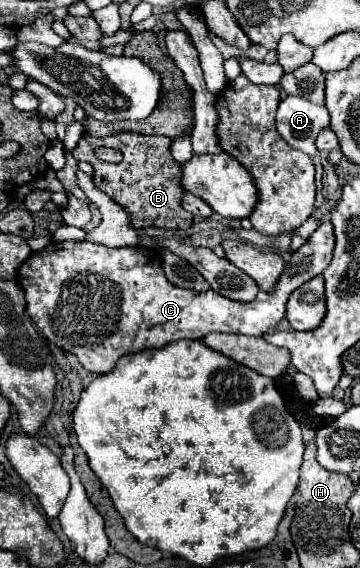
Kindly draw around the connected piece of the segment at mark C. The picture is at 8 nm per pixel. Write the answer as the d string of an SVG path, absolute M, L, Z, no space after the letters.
M331 222L319 224L319 228L307 238L307 242L295 250L285 264L283 274L279 276L275 288L271 292L259 292L255 302L239 304L235 300L227 300L221 294L207 292L191 292L167 282L161 256L157 250L147 250L143 246L125 246L125 248L107 248L93 242L51 242L39 252L33 252L17 272L17 282L25 292L27 314L39 326L47 340L51 340L57 348L71 352L79 358L81 366L95 374L107 374L115 366L117 358L139 352L145 348L161 348L175 340L199 340L211 332L227 332L227 334L245 334L245 336L263 336L271 326L275 326L285 316L285 304L289 294L305 284L307 280L319 276L331 262L335 246L333 226Z

